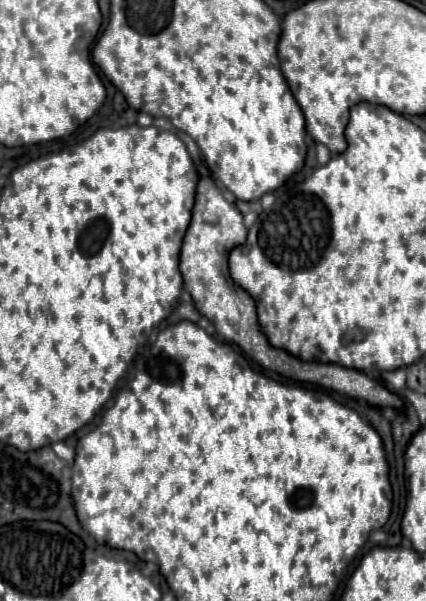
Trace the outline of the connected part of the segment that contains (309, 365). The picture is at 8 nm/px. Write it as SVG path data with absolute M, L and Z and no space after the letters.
M199 175L197 181L197 195L195 205L191 211L191 223L187 227L187 233L183 237L181 253L179 253L179 269L183 275L183 287L191 293L195 309L205 315L209 321L213 321L217 335L223 341L231 341L243 349L245 355L249 355L255 363L261 367L279 373L285 379L301 381L301 383L317 383L327 389L335 389L341 393L347 393L351 397L361 397L369 401L371 405L385 405L391 409L403 409L403 403L397 395L389 393L385 387L379 385L379 381L371 375L365 375L355 369L347 369L341 365L331 363L317 363L317 361L301 361L293 357L291 353L273 347L267 337L261 333L257 323L257 311L255 311L255 299L241 289L229 275L229 251L237 245L241 245L247 239L247 227L243 225L243 215L239 209L229 203L219 185L211 175Z

